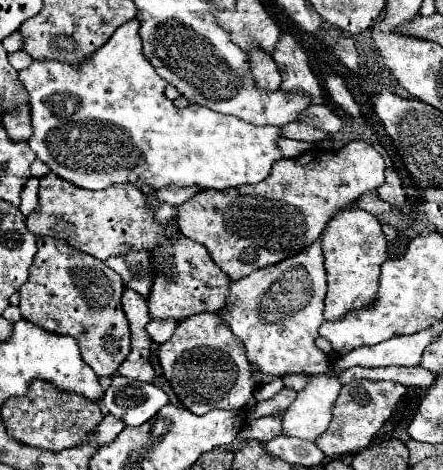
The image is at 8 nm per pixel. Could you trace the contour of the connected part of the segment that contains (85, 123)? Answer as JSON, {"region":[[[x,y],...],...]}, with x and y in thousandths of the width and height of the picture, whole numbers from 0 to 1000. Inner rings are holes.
{"region":[[[293,40],[181,143],[158,143],[117,130],[77,130],[63,147],[45,151],[45,172],[68,202],[72,236],[72,291],[68,317],[99,343],[117,368],[135,372],[163,394],[190,402],[239,402],[262,389],[302,389],[361,402],[375,394],[420,398],[451,394],[460,402],[519,402],[551,389],[587,389],[605,377],[623,338],[637,338],[623,296],[632,270],[578,270],[524,245],[488,240],[456,223],[397,232],[370,202],[375,172],[357,164],[334,121],[321,109],[316,45]]]}

